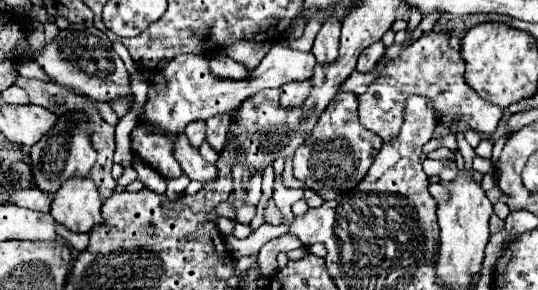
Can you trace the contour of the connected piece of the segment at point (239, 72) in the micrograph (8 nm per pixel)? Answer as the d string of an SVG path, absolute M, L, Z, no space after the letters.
M215 52L215 54L211 56L211 72L213 72L215 76L233 78L233 80L247 78L247 74L249 74L247 66L243 66L243 64L231 60L231 58L227 58L227 56L221 54L221 52Z

